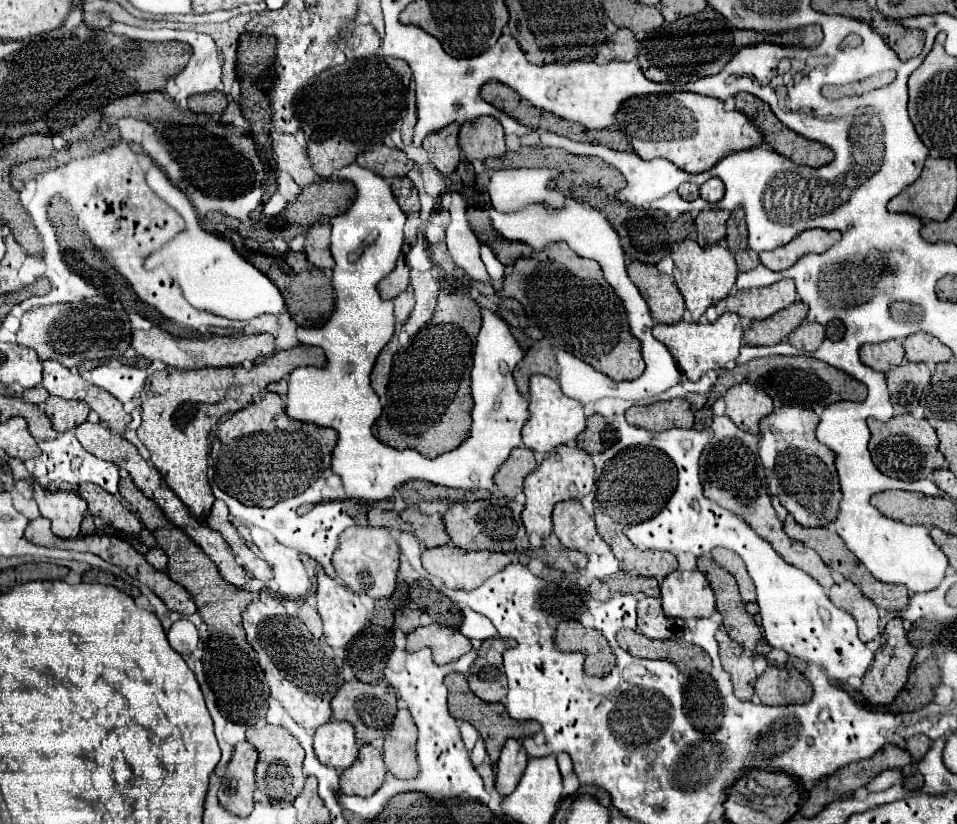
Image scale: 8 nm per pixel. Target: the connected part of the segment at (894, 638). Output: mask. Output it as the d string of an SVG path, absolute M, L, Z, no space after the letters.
M899 617L891 619L887 623L883 635L881 635L881 645L875 651L873 665L867 671L867 675L863 677L863 687L861 687L863 697L873 705L889 705L897 697L897 693L903 689L903 685L907 683L913 657L915 657L915 649L907 641L907 635L905 635L905 629L901 625L901 619Z

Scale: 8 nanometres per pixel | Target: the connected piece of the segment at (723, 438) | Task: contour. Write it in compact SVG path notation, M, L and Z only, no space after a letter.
M725 415L715 417L713 423L711 423L711 429L713 429L713 439L703 449L703 455L701 455L701 461L699 461L699 477L701 477L701 483L703 483L703 495L707 499L715 501L717 505L721 505L723 509L727 509L727 511L739 515L741 519L745 519L749 523L749 527L755 529L755 533L761 539L771 543L771 547L783 557L783 561L787 561L789 565L805 571L819 585L831 587L833 585L831 569L819 559L819 555L813 549L809 549L803 543L793 541L785 535L783 523L779 521L775 509L771 507L771 499L767 495L767 485L765 485L763 465L761 465L759 453L757 453L759 437L751 435L747 431L741 431Z

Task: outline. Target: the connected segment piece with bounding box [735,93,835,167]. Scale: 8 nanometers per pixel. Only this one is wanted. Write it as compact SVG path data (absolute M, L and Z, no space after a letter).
M739 93L739 95L735 95L735 107L737 107L737 111L743 111L743 115L747 115L747 117L761 129L763 139L765 139L765 143L767 143L771 149L775 149L775 151L781 153L783 157L791 159L793 163L797 163L797 165L807 165L807 167L823 167L825 163L831 163L831 159L835 157L835 153L833 153L827 145L809 141L809 139L797 135L795 131L787 129L787 127L771 113L769 105L763 103L761 99L757 99L757 97L753 97L753 95L749 95L749 93Z

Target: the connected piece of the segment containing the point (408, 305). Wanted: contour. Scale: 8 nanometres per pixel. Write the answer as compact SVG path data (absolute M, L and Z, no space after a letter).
M403 291L399 297L395 297L395 319L397 321L407 321L409 313L413 311L415 299L411 291Z

